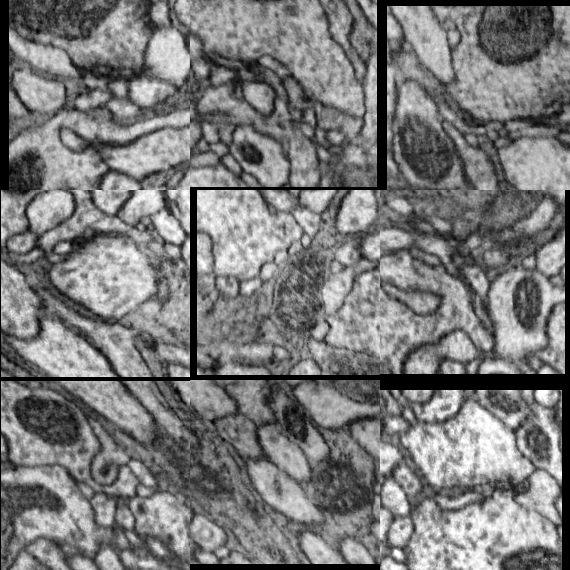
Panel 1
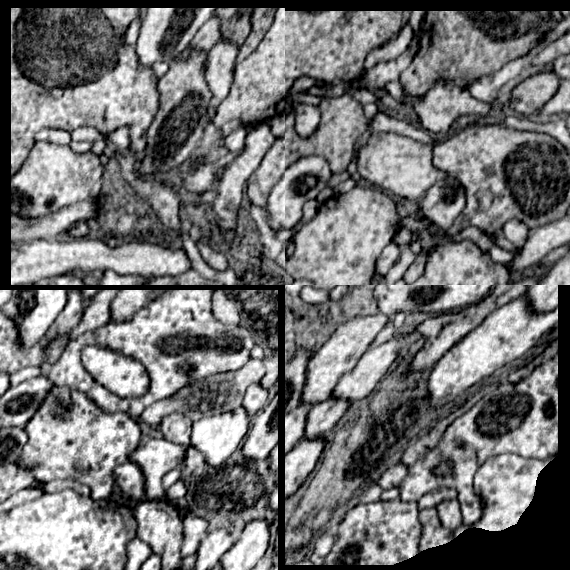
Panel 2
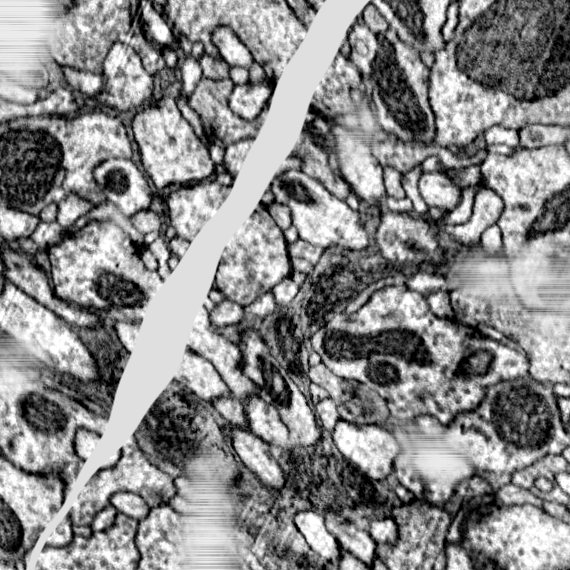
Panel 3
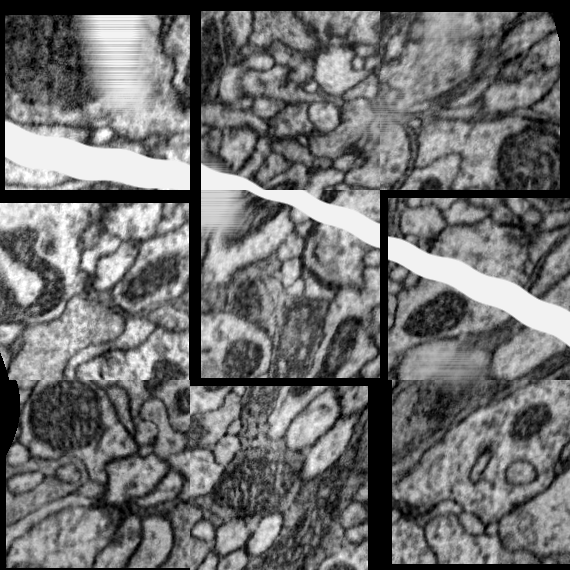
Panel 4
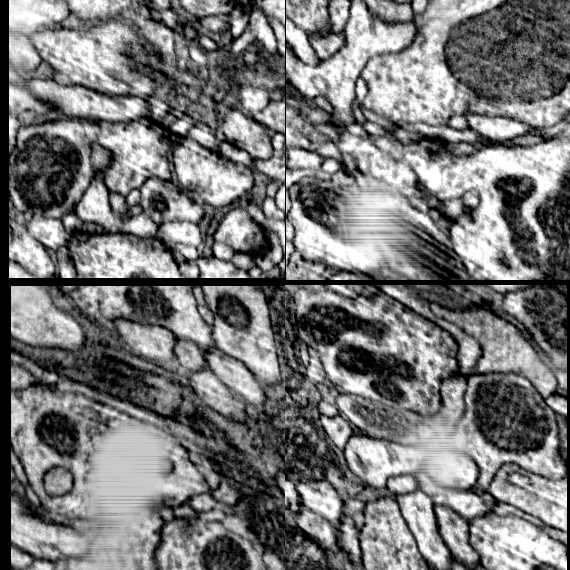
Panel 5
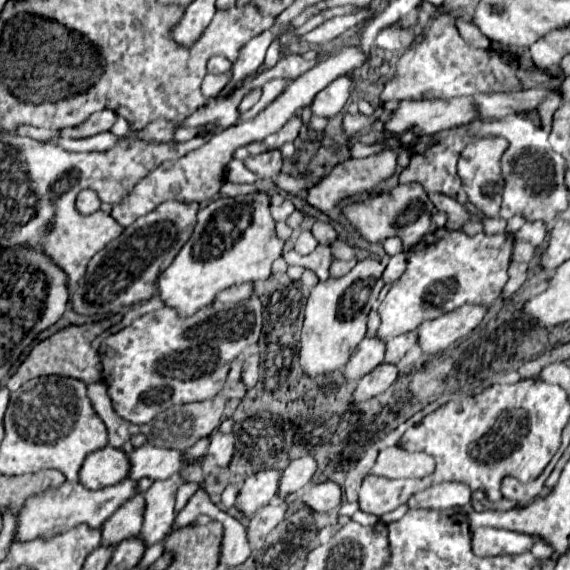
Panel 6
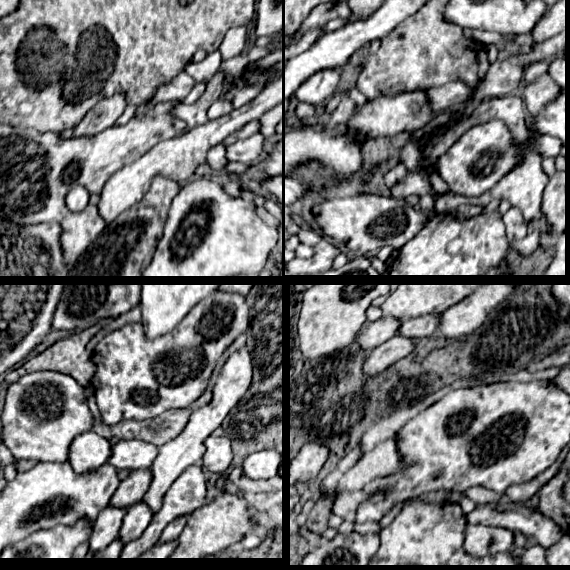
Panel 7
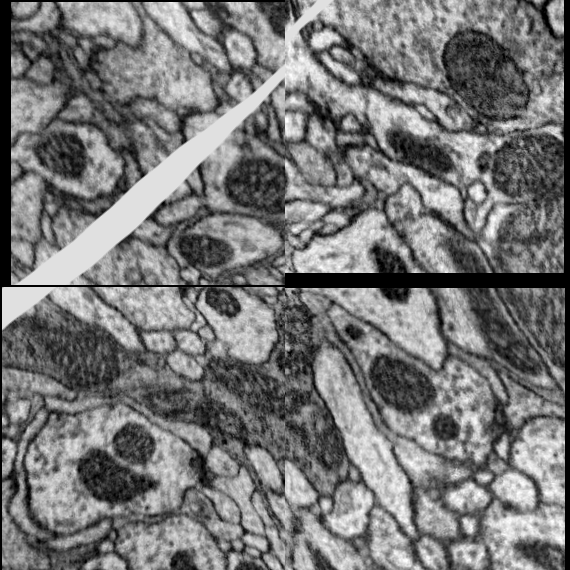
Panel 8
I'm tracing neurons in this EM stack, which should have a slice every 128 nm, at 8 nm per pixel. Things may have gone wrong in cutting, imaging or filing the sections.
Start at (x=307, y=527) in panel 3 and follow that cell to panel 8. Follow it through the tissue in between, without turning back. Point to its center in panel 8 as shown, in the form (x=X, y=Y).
(x=263, y=466)

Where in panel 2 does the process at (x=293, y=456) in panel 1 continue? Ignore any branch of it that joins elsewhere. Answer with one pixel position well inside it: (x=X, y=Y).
(x=291, y=432)

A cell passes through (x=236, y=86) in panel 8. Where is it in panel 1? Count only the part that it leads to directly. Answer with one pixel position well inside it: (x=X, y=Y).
(x=257, y=94)

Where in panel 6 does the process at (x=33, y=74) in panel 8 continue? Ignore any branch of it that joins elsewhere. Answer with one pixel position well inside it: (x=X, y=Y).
(x=562, y=138)

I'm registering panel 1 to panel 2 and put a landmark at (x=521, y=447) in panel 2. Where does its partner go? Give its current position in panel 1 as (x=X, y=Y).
(x=29, y=450)

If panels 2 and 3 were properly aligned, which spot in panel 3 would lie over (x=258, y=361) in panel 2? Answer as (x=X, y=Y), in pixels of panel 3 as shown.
(x=314, y=363)

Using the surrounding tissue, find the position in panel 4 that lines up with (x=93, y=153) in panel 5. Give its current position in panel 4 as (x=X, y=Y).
(x=485, y=151)

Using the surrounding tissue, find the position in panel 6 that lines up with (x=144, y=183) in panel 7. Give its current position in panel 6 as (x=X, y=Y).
(x=157, y=196)

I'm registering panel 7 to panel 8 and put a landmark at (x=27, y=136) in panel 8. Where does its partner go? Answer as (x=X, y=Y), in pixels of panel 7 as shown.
(x=533, y=136)

